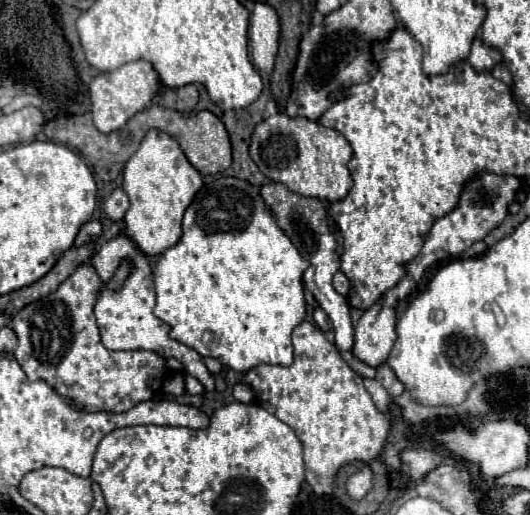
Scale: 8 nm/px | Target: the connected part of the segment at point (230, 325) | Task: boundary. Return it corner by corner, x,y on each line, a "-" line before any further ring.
222,177
214,185
202,187
196,193
194,201
190,203
190,207
186,209
184,219
182,219
182,239
178,241
178,245
164,251
160,255
160,261
156,263
156,269
154,269
154,287
156,287
154,315
160,321
164,321
166,325
170,325
170,337
172,339
188,345
190,349
194,349
202,357
214,357
214,359
222,361
222,365
226,365
226,367
230,367
230,369
234,369
238,373
246,373
252,367
262,365
262,363
286,367
286,365
292,363
290,335
292,335
294,327
302,323
302,319
306,315
306,301
304,301
304,289
302,289
302,273
304,273
306,267
308,267
308,261
298,253
298,249
292,245
292,241
286,237
286,233
278,227
274,213
270,211
270,207
260,197
260,189
254,187
252,183
244,181
244,179

